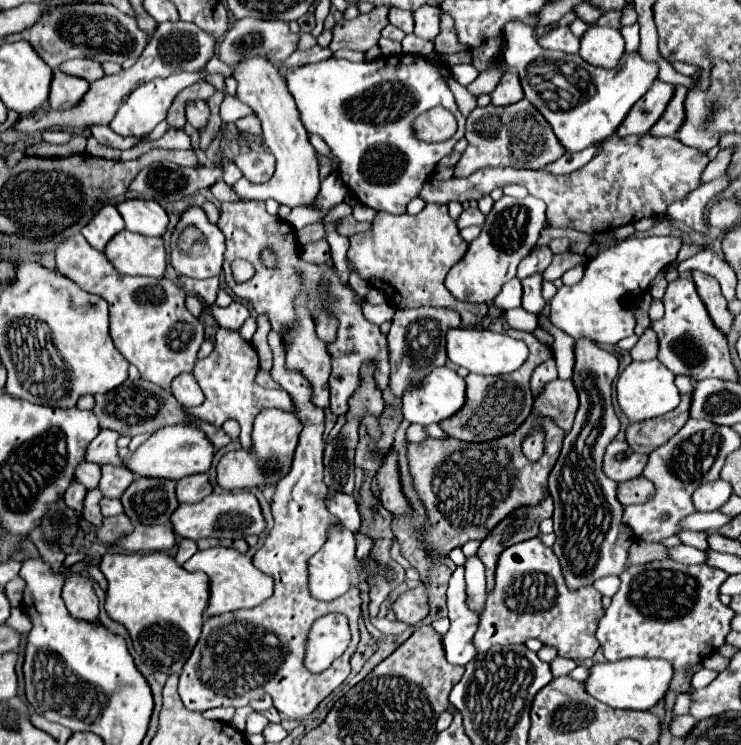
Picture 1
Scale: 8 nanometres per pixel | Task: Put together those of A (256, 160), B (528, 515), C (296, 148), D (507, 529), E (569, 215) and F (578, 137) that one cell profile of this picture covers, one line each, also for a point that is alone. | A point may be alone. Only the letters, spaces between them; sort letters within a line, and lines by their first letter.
A
B D
C
E
F

